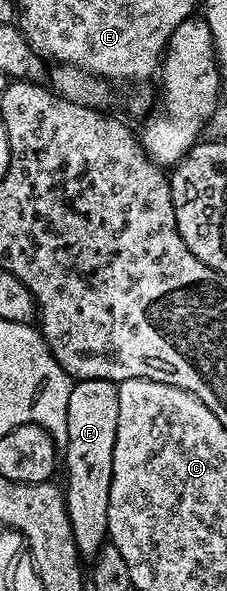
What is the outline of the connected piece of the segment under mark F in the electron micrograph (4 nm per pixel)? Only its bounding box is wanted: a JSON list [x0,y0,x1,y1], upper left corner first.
[63,379,119,557]

